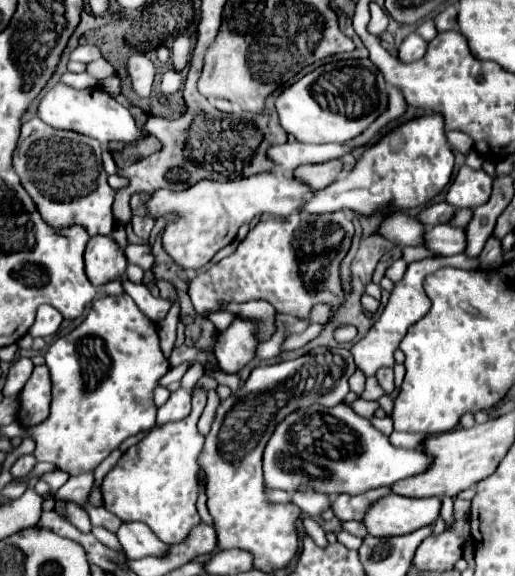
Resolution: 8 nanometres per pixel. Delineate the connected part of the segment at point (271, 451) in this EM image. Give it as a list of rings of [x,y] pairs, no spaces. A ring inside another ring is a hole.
[[[339,403],[335,407],[323,407],[323,405],[311,405],[299,411],[293,411],[291,415],[287,415],[287,419],[283,419],[283,423],[279,423],[265,447],[263,453],[263,471],[265,471],[265,485],[271,489],[283,489],[293,493],[295,489],[303,489],[309,487],[313,491],[321,491],[327,495],[341,495],[341,493],[349,493],[349,495],[357,495],[363,493],[367,489],[375,489],[375,487],[389,487],[399,479],[417,475],[421,471],[425,471],[431,463],[431,457],[425,455],[423,451],[415,451],[415,449],[397,449],[389,443],[389,439],[379,433],[369,419],[357,415],[349,405]],[[311,469],[319,469],[321,475],[315,475]]]

